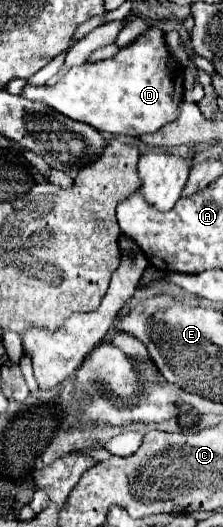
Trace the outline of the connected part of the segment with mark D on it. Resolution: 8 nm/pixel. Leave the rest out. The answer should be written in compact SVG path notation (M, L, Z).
M152 28L114 58L72 66L54 86L26 86L22 96L44 102L56 112L90 124L100 132L142 136L156 132L178 116L178 104L184 94L182 72L182 66L178 68L178 62L166 50L162 30Z

